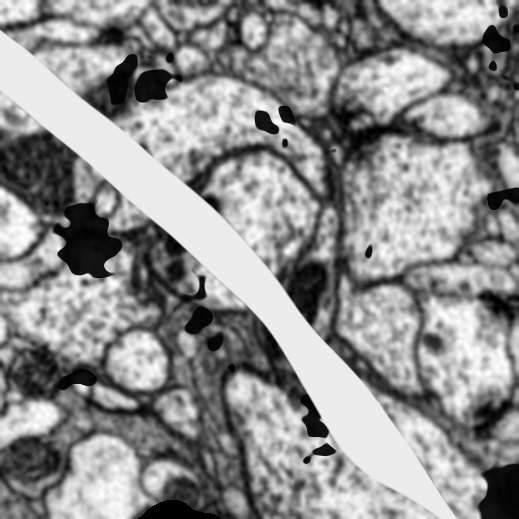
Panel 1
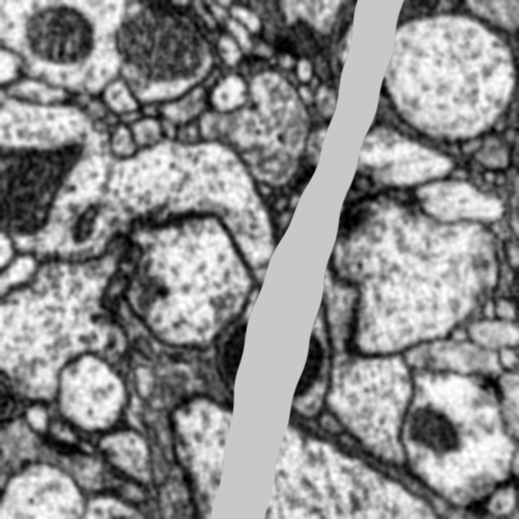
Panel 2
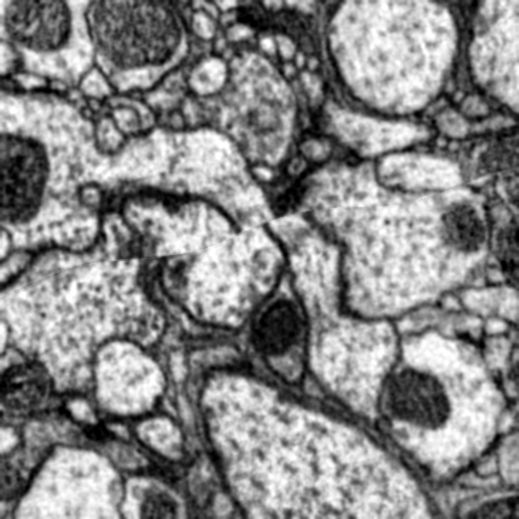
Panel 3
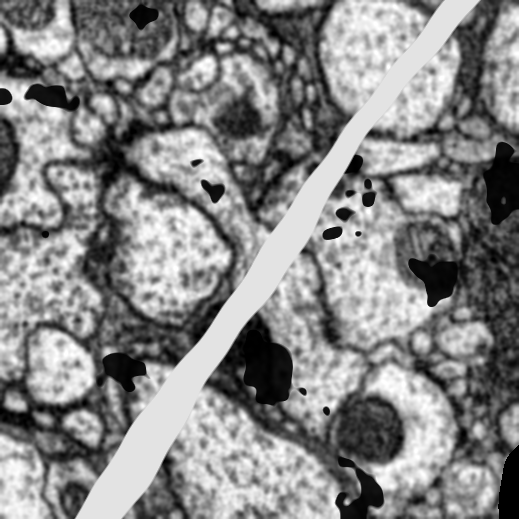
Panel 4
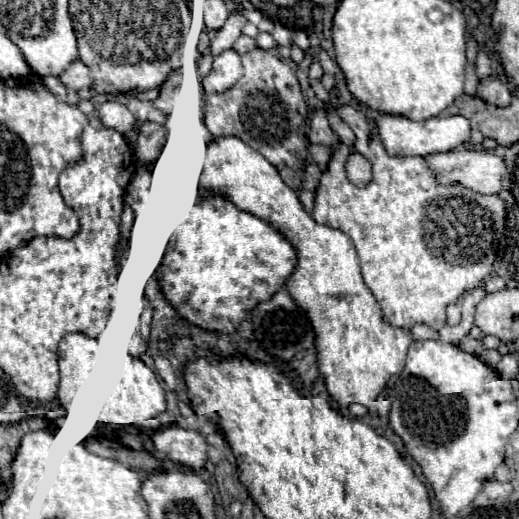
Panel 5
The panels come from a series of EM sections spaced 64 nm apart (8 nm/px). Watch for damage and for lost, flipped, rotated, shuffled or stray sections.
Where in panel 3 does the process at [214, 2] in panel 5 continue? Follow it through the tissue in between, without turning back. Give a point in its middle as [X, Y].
[204, 26]

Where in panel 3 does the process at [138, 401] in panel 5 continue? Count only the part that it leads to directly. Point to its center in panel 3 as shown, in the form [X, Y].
[129, 383]

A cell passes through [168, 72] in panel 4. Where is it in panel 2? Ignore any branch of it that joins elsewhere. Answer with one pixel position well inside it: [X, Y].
[184, 111]

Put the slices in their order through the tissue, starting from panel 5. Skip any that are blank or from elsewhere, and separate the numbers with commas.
5, 4, 3, 2, 1

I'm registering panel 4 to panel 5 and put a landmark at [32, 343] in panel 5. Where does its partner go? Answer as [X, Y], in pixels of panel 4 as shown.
[6, 329]

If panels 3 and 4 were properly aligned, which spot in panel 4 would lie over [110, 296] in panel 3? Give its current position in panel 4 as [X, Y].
[47, 285]

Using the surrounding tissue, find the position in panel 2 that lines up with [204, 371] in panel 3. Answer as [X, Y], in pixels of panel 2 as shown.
[169, 389]

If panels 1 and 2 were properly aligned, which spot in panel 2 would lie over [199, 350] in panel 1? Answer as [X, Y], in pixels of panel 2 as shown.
[154, 387]

